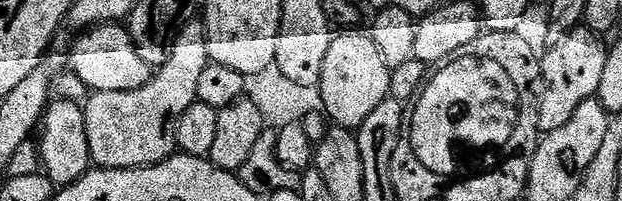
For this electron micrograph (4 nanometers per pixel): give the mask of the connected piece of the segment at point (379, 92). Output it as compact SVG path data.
M341 29L329 41L321 69L319 103L324 114L336 126L356 129L362 121L390 94L391 65L383 57L372 34L357 29Z

